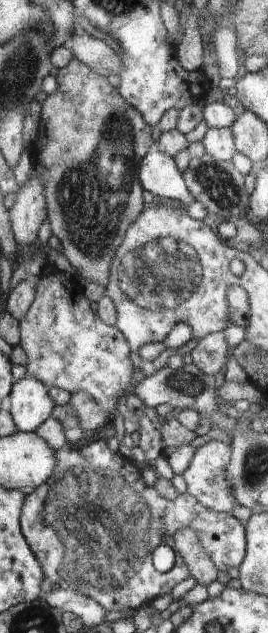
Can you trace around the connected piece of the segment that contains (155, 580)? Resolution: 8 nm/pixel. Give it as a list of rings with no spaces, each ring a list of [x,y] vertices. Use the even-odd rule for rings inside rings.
[[[105,439],[95,440],[79,449],[64,447],[56,452],[56,458],[57,465],[52,477],[25,496],[21,527],[44,568],[46,578],[63,590],[92,598],[105,611],[136,611],[157,597],[171,593],[174,585],[191,575],[173,538],[177,529],[185,527],[193,527],[199,533],[201,543],[218,571],[228,571],[230,567],[238,567],[245,561],[248,538],[244,522],[232,514],[215,512],[203,506],[188,492],[173,500],[166,499],[154,485],[149,486],[145,482],[142,471],[132,464],[132,460],[119,451],[110,450]],[[161,544],[169,545],[176,552],[175,564],[167,572],[159,572],[152,565],[152,551]]]

